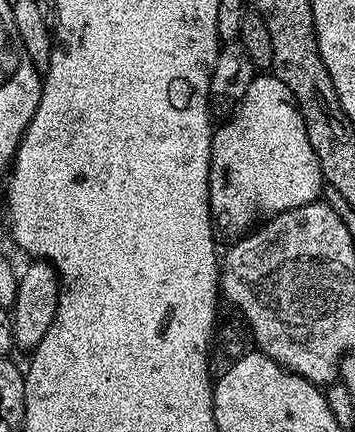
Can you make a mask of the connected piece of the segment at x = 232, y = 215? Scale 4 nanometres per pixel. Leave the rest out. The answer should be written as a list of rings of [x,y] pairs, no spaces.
[[[256,74],[249,82],[249,90],[245,90],[234,108],[235,113],[211,134],[209,206],[211,222],[220,237],[242,238],[272,216],[297,210],[297,206],[316,203],[325,185],[317,154],[313,154],[313,146],[309,146],[309,134],[293,98],[293,90],[289,90],[281,78],[273,74]]]

